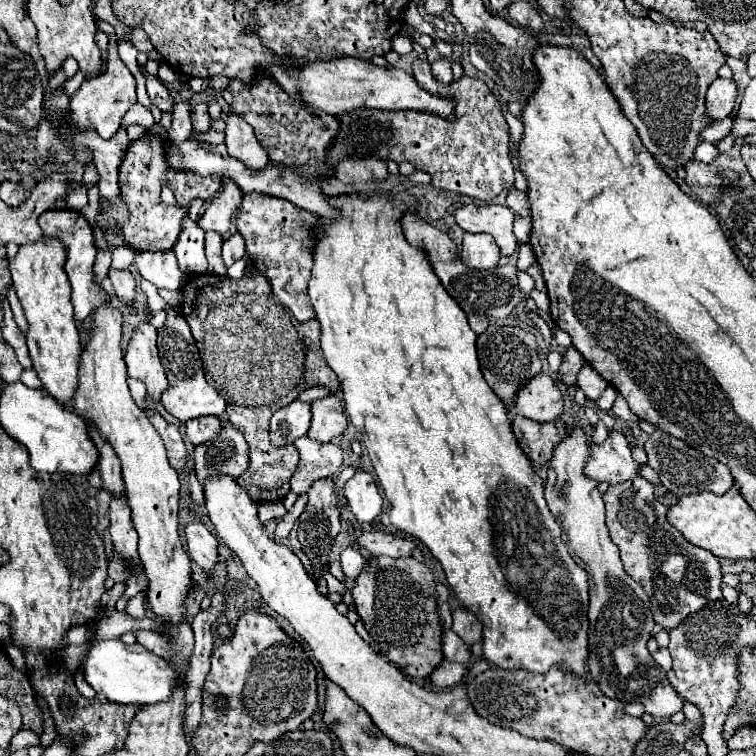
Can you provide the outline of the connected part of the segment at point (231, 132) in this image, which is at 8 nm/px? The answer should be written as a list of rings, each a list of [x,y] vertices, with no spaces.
[[[230,112],[224,132],[230,156],[240,160],[250,170],[264,170],[268,166],[266,150],[258,144],[254,130],[236,112]]]

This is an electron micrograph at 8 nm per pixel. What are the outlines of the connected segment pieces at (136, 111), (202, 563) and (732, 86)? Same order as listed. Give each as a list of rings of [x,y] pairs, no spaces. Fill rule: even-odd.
[[[142,104],[132,106],[130,112],[124,116],[122,126],[130,126],[130,124],[140,124],[144,128],[150,128],[152,126],[152,112],[150,112],[150,108],[142,106]]]
[[[202,522],[188,524],[186,546],[188,546],[190,558],[202,570],[214,570],[216,568],[216,564],[218,564],[218,538]]]
[[[714,80],[706,94],[706,116],[710,120],[722,120],[732,114],[736,102],[736,82],[734,80]]]

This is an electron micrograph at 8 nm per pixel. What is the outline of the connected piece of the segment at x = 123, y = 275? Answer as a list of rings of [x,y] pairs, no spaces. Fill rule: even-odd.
[[[110,268],[110,280],[112,280],[112,286],[114,286],[116,296],[122,302],[122,306],[132,310],[134,308],[134,298],[136,298],[136,292],[138,292],[134,274],[130,270]]]

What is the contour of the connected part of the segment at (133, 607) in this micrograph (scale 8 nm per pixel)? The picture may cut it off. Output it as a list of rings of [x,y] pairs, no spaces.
[[[146,590],[128,600],[128,606],[126,606],[126,614],[128,614],[128,616],[132,616],[132,618],[144,618],[144,616],[146,616],[146,610],[148,610]]]

